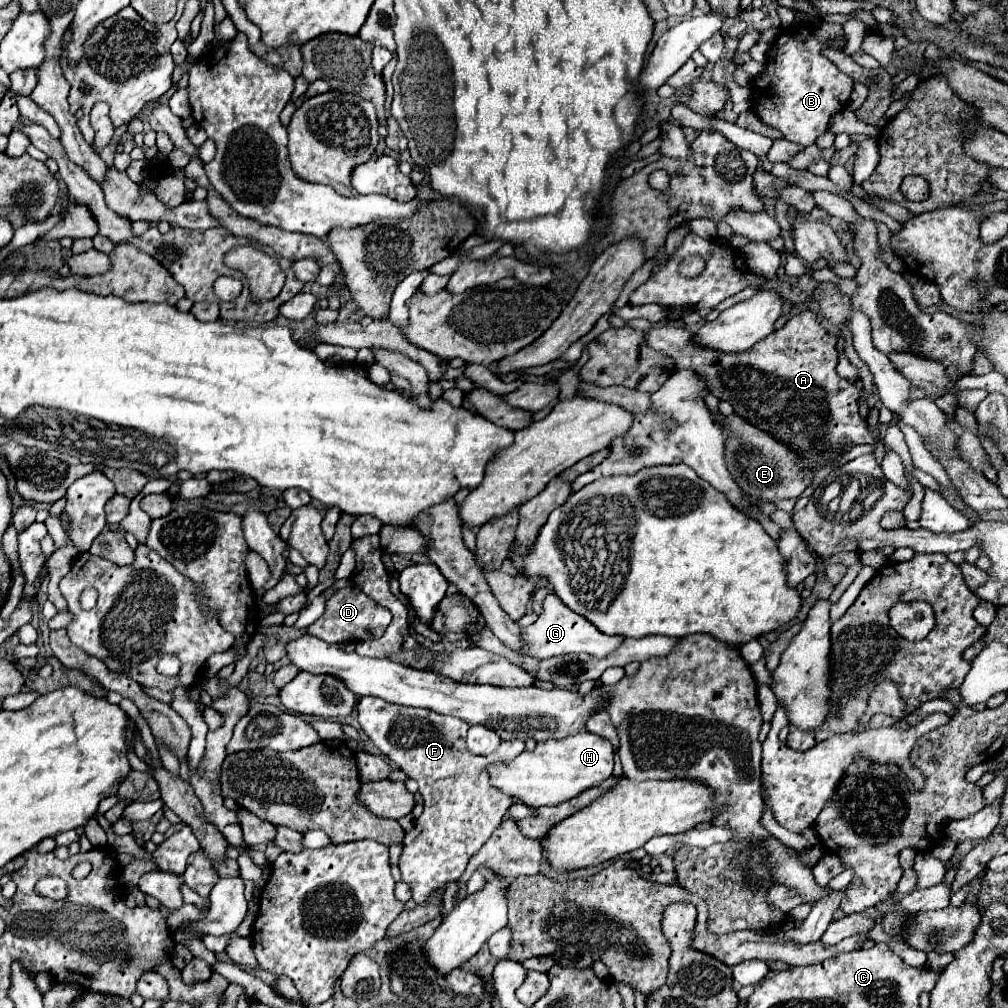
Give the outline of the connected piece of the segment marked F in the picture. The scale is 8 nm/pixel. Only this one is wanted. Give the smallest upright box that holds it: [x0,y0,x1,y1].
[357,697,525,903]

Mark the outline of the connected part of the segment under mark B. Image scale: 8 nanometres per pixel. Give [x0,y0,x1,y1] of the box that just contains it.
[753,25,853,145]

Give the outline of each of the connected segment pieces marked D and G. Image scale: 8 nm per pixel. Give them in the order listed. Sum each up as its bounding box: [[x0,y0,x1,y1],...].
[[307,587,391,643],[523,593,625,659]]

